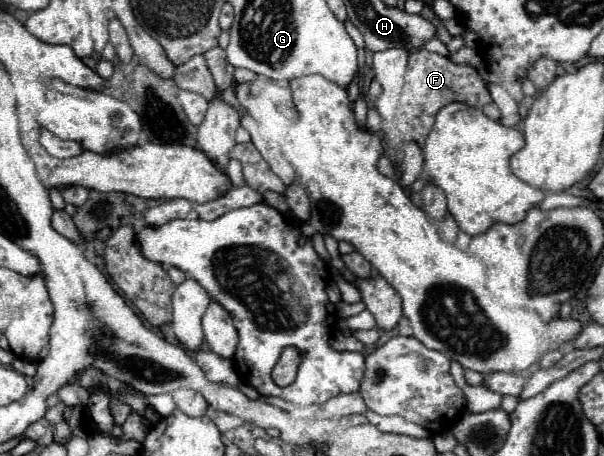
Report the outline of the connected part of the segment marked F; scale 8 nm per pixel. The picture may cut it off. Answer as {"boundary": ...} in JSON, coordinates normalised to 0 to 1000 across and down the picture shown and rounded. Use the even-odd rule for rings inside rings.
{"boundary":[[[685,110],[675,132],[672,180],[656,241],[656,276],[666,303],[672,311],[689,311],[692,320],[702,320],[702,307],[712,294],[725,241],[745,224],[765,224],[781,237],[795,237],[815,263],[828,259],[828,241],[811,211],[808,184],[795,171],[795,162],[781,145],[752,140],[745,127],[735,127],[709,110]]]}

